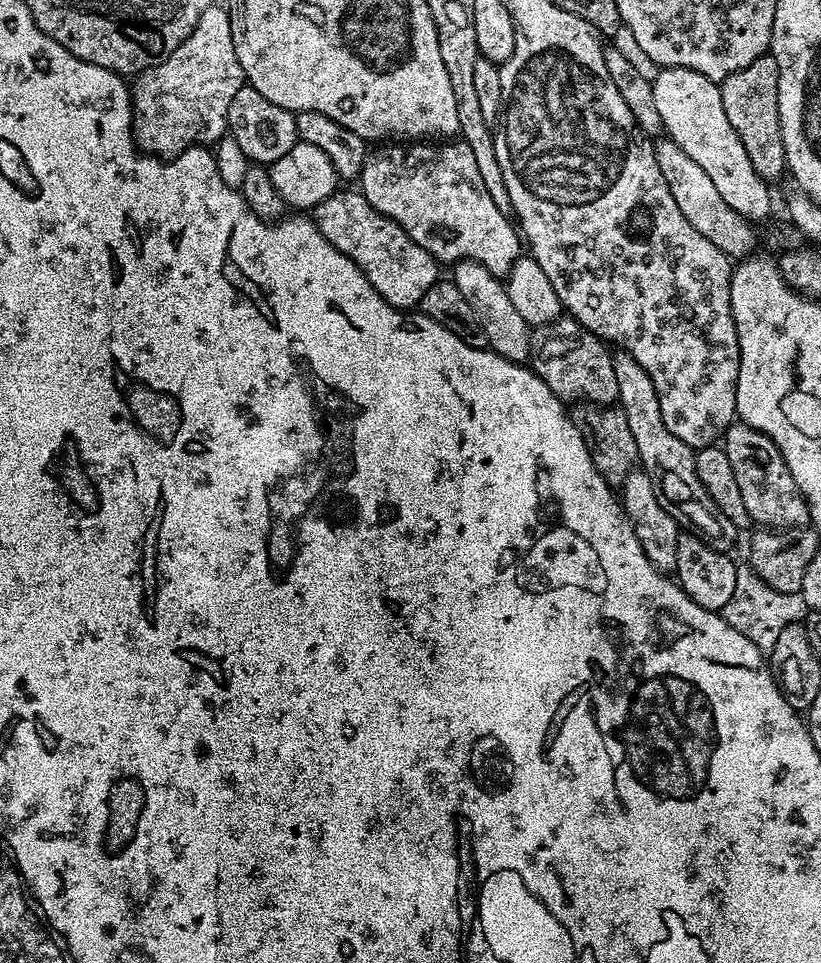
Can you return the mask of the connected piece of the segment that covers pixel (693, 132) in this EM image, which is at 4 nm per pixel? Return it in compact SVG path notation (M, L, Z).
M664 70L659 73L654 83L654 91L658 114L664 123L663 131L691 158L702 173L703 179L714 182L714 190L718 190L718 194L722 194L722 198L726 198L728 207L749 218L767 217L769 215L767 185L758 178L758 174L746 154L746 146L742 146L734 126L730 126L730 118L726 118L726 110L722 106L719 87L713 81L696 73Z

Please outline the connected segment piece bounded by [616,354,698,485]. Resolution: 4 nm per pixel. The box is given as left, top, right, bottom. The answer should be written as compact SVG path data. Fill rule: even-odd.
M620 354L616 360L616 388L620 391L619 407L623 408L630 422L630 432L634 434L637 457L641 461L644 459L648 464L657 464L663 473L678 474L682 482L695 485L697 457L692 457L695 456L693 449L683 444L678 438L674 438L670 430L666 430L662 422L658 394L646 370L642 370L642 366L638 366L638 362L634 362L634 358L630 355Z

